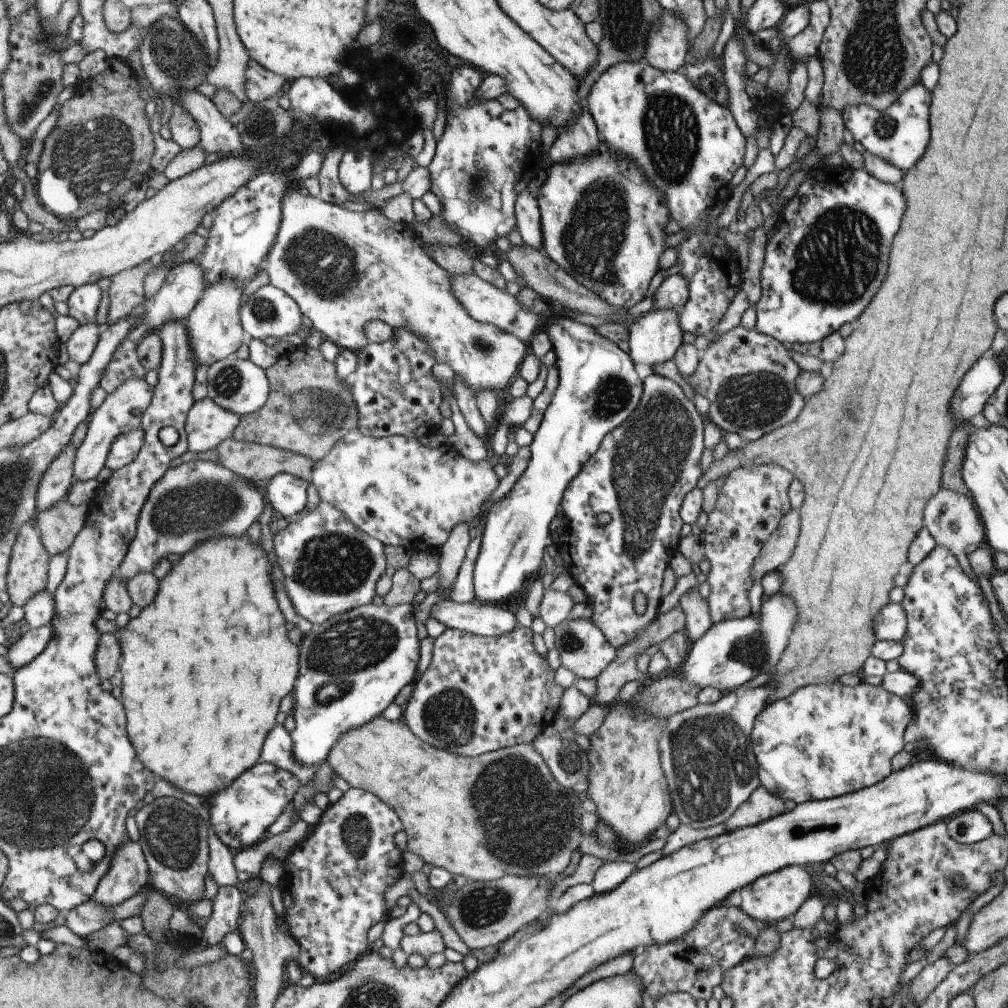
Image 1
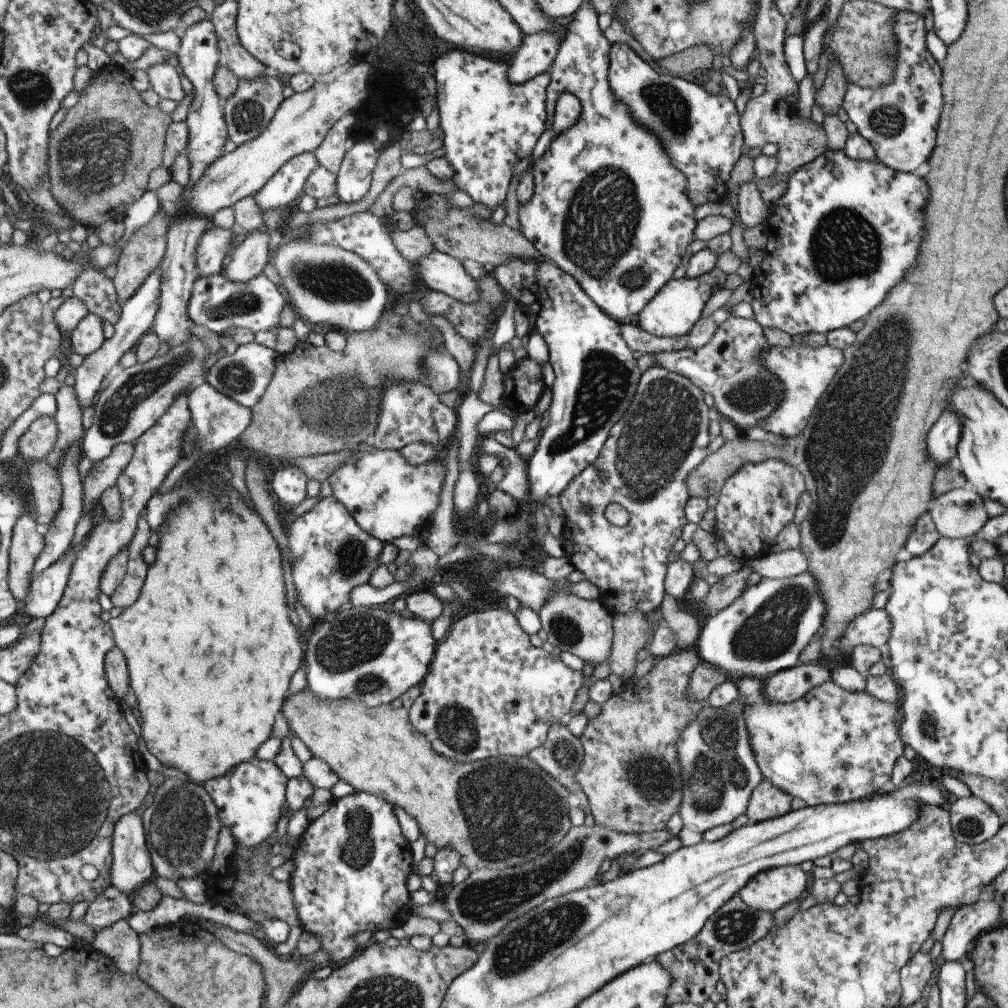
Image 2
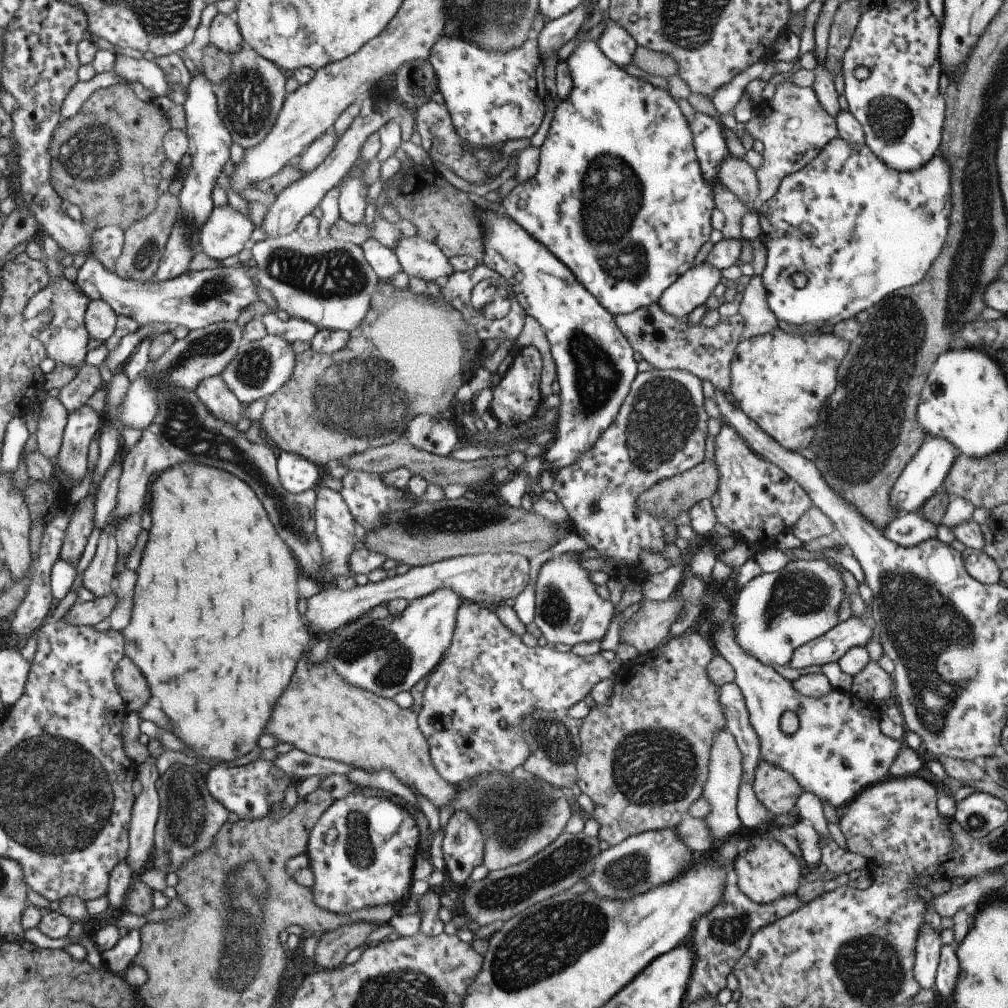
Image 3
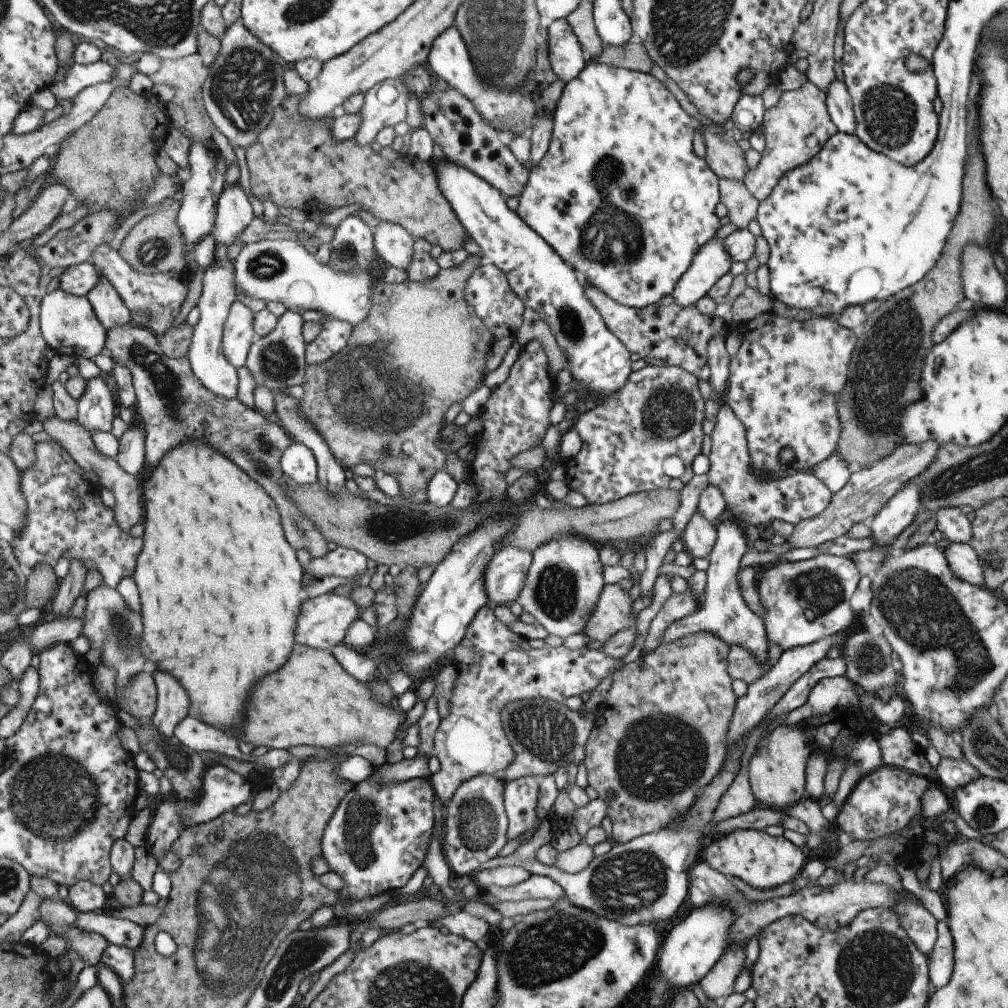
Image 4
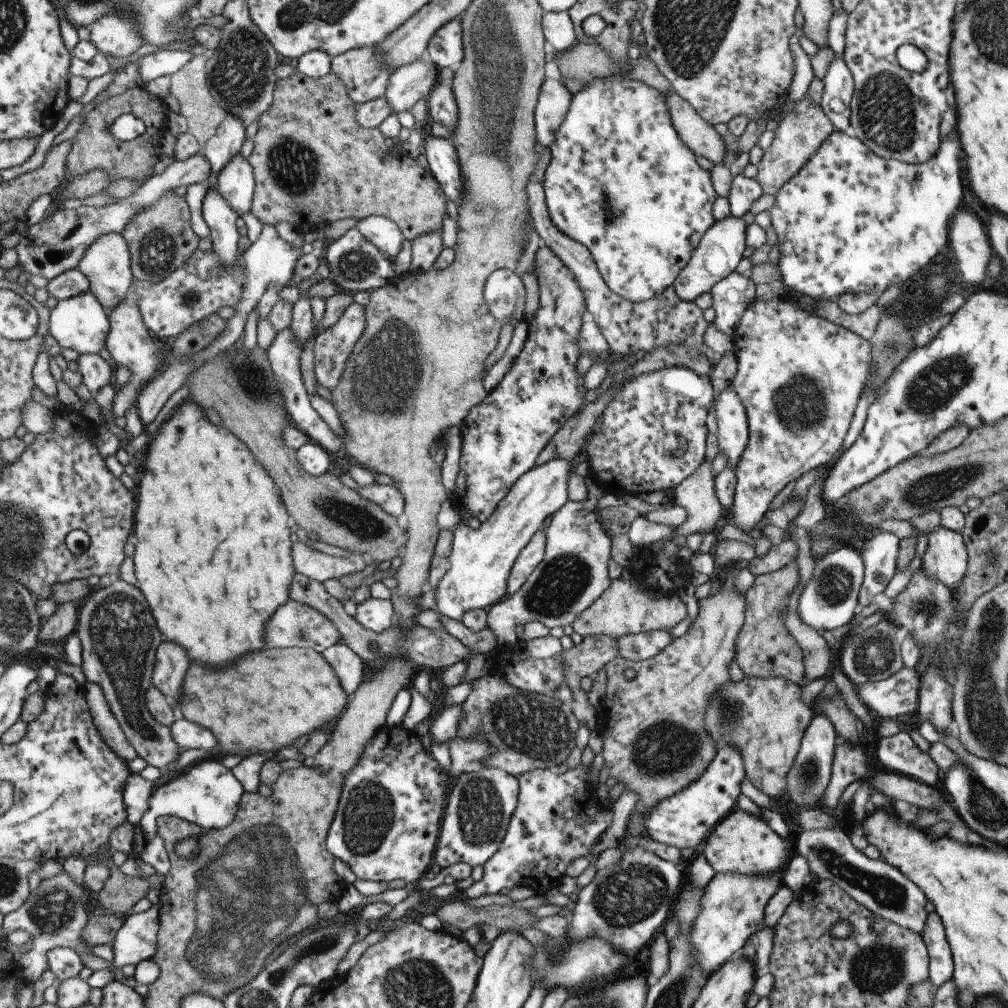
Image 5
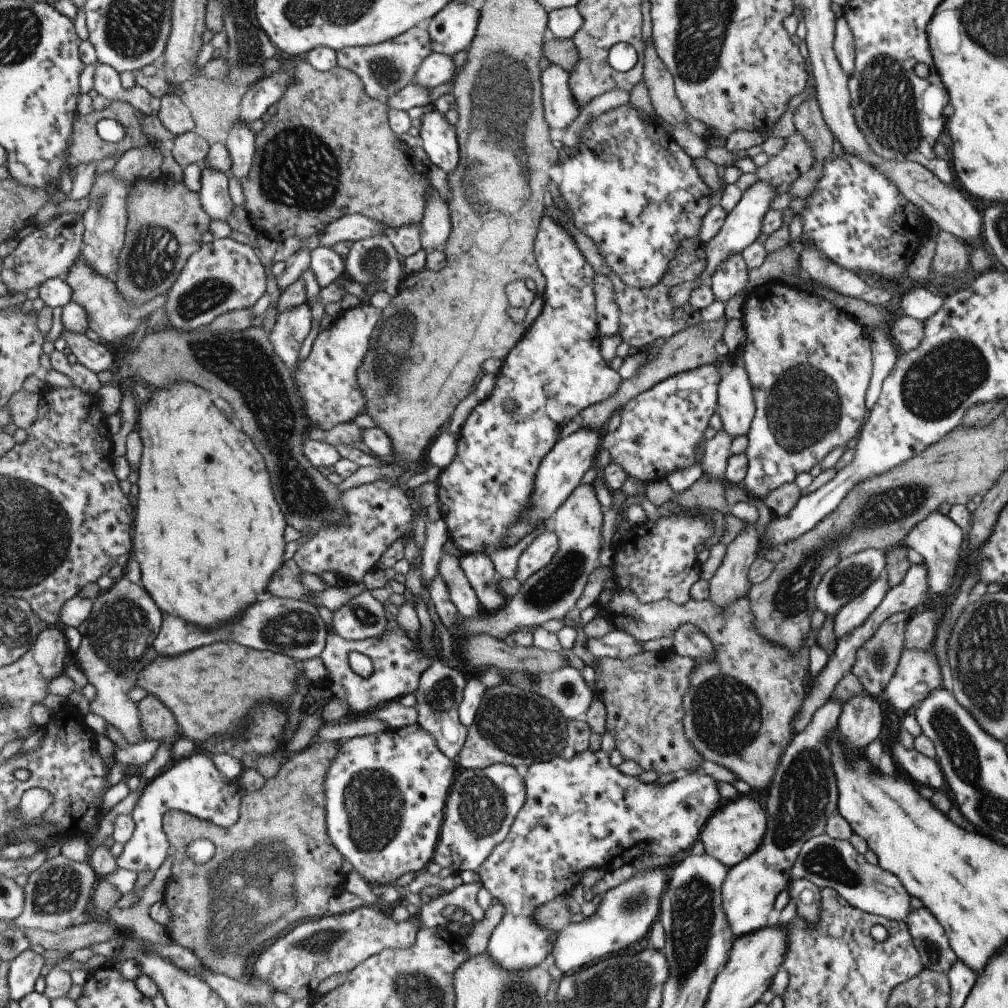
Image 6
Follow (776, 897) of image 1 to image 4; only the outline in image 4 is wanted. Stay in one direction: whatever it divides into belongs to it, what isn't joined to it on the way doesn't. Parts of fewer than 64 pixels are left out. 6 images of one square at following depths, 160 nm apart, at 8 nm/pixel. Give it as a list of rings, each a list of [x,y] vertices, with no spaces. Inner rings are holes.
[[[733,830],[705,843],[700,860],[725,877],[733,876],[754,890],[763,891],[794,880],[804,866],[804,856],[804,850],[796,848],[785,838],[771,837],[762,831]]]

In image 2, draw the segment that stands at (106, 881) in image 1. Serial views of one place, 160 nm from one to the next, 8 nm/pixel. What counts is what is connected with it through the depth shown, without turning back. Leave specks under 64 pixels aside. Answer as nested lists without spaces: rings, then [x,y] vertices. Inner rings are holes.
[[[137,812],[126,815],[116,825],[113,838],[113,849],[111,850],[112,864],[110,866],[110,886],[125,892],[132,898],[141,886],[152,881],[155,876],[155,868],[151,858],[151,852],[147,848],[147,836],[145,836],[145,824],[143,817]]]

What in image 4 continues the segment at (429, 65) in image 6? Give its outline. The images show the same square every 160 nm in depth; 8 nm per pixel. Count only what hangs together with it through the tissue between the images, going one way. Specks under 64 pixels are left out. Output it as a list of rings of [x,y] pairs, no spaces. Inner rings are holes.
[[[401,79],[385,80],[375,84],[363,94],[363,105],[359,112],[359,128],[352,137],[355,144],[371,144],[377,132],[393,127],[405,119],[409,92]]]

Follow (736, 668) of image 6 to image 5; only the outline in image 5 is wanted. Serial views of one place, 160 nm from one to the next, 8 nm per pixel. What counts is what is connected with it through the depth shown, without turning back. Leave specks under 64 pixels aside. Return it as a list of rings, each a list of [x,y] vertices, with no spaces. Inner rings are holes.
[[[611,579],[607,589],[571,624],[574,633],[588,636],[607,636],[621,638],[627,634],[662,630],[681,622],[686,616],[686,607],[674,592],[660,598],[649,598],[643,586],[632,580]],[[744,676],[739,682],[729,679],[723,688],[717,688],[705,708],[705,730],[716,749],[734,743],[741,754],[747,781],[769,798],[783,796],[787,772],[812,718],[810,705],[805,706],[799,694],[801,687],[783,678]]]

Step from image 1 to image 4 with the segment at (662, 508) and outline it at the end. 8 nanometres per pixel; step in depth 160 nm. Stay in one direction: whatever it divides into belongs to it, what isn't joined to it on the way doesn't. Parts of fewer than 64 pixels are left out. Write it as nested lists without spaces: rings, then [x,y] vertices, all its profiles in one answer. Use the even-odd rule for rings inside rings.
[[[646,365],[642,370],[631,371],[619,392],[609,396],[605,402],[587,411],[582,408],[571,427],[581,439],[581,448],[575,456],[563,460],[562,464],[565,467],[564,481],[567,488],[570,491],[581,492],[588,503],[603,503],[624,498],[629,494],[646,492],[652,487],[670,487],[689,481],[694,476],[690,465],[700,454],[704,435],[704,401],[697,382],[695,375],[681,368],[672,365]],[[670,456],[681,459],[685,468],[685,472],[677,480],[665,476],[662,470],[663,460]]]

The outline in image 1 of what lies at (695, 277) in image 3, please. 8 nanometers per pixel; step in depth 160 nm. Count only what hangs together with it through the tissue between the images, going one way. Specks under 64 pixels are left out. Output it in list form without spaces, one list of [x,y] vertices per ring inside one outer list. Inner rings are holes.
[[[678,308],[650,309],[630,322],[627,340],[629,352],[627,354],[634,365],[653,366],[653,364],[673,358],[677,347],[682,343],[681,335],[683,334],[678,323],[678,310]]]

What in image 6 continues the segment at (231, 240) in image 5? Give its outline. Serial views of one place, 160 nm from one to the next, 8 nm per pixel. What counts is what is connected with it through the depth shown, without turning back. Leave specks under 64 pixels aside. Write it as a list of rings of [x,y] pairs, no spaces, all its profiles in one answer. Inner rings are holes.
[[[213,168],[200,170],[200,190],[197,193],[201,208],[209,220],[229,222],[233,204],[229,199],[227,174]]]

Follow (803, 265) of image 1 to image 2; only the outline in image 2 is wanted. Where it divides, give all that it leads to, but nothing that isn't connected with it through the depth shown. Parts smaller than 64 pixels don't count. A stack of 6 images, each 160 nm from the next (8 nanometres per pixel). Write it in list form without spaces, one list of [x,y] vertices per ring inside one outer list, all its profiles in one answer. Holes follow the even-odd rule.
[[[825,150],[818,158],[795,170],[786,181],[786,185],[779,200],[768,206],[767,217],[763,221],[766,231],[766,244],[763,249],[765,256],[749,282],[749,294],[752,296],[749,302],[753,309],[752,318],[761,328],[773,328],[789,336],[796,334],[826,335],[831,330],[849,326],[851,322],[869,314],[885,298],[885,292],[889,292],[889,288],[899,284],[903,276],[917,266],[917,254],[919,254],[919,244],[921,244],[921,234],[923,234],[923,224],[925,224],[923,206],[929,198],[929,188],[923,178],[919,180],[913,174],[893,172],[891,168],[884,166],[878,160],[851,160],[843,154],[842,150]]]

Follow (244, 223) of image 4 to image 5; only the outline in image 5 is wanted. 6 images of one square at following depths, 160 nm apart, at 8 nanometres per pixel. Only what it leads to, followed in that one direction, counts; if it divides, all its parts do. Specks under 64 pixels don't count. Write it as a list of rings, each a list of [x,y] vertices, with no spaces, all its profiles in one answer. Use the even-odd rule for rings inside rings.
[[[235,154],[233,160],[219,170],[217,189],[221,198],[231,206],[231,210],[235,210],[238,217],[252,210],[252,168],[241,154]]]

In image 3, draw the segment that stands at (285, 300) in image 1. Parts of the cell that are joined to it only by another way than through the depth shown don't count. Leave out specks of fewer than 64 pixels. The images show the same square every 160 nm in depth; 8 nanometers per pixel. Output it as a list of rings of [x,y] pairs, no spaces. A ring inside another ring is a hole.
[[[86,258],[78,270],[77,282],[83,294],[90,300],[105,300],[116,310],[118,316],[133,316],[133,320],[140,326],[159,322],[172,327],[187,327],[191,331],[217,322],[235,322],[245,308],[259,301],[254,281],[245,269],[234,266],[199,272],[189,270],[167,282],[148,283],[120,278],[114,271],[101,266],[99,260]]]

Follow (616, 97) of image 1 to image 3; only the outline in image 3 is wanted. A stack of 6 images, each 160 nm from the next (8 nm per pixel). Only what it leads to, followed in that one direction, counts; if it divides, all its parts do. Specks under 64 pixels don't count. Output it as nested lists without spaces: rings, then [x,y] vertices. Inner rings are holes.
[[[608,18],[603,21],[605,28],[597,38],[597,46],[609,62],[613,62],[619,70],[624,70],[627,65],[631,65],[636,44],[619,24],[609,21]],[[693,111],[693,120],[687,121],[687,126],[689,126],[693,150],[699,164],[699,172],[703,182],[714,186],[718,181],[719,162],[729,155],[730,145],[725,140],[723,126],[719,126],[717,118],[707,116],[705,112]]]

